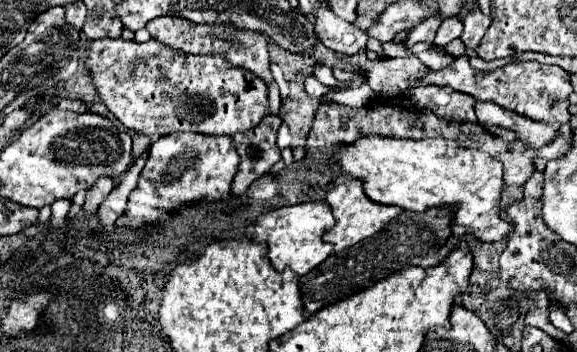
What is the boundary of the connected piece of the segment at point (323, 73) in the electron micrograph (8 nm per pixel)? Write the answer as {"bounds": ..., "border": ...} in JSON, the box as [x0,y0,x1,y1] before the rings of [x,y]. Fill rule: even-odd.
{"bounds":[313,64,341,90],"border":[[[317,64],[313,71],[314,77],[316,77],[323,85],[328,86],[331,90],[340,90],[341,85],[336,82],[332,74],[332,69],[325,64]]]}

